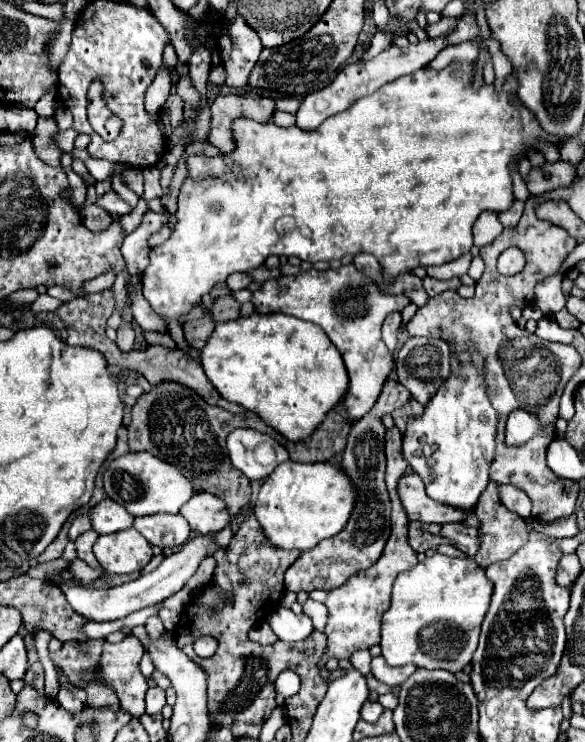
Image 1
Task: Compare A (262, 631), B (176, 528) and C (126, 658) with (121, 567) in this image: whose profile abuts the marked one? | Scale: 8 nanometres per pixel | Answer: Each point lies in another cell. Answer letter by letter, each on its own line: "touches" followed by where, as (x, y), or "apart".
A: apart
B: touches (143, 535)
C: apart

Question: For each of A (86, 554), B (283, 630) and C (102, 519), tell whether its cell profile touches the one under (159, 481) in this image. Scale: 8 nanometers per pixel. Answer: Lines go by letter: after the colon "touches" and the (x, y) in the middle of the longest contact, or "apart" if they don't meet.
A: apart
B: apart
C: touches (121, 505)

